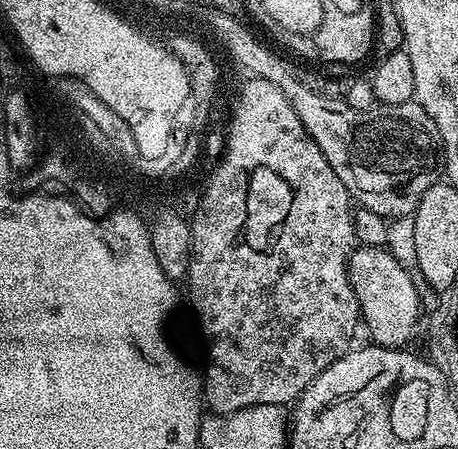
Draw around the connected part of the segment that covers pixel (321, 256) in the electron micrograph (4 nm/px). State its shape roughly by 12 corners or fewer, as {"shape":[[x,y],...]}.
{"shape":[[249,78],[186,284],[217,415],[353,346],[354,200]]}

